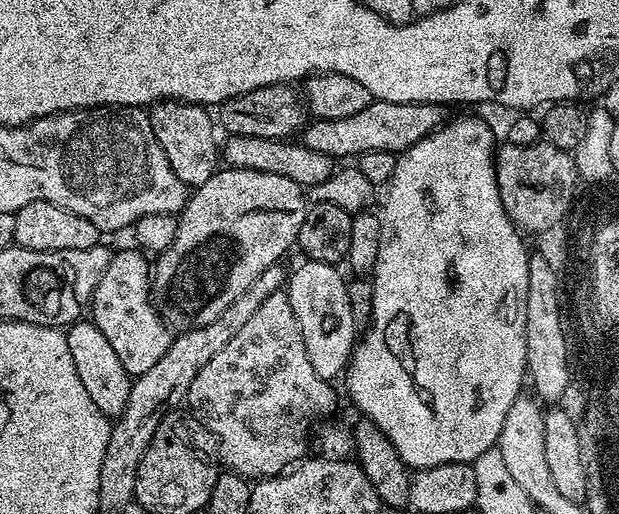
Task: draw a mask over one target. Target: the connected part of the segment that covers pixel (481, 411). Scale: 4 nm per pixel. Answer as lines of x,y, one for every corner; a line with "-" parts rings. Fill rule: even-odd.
457,118
446,121
445,125
439,127
435,132
431,132
423,140
419,140
419,144
415,144
411,148
407,148
402,154
397,155
397,163
395,164
395,172
391,176
391,180
387,184
385,194
385,207
379,210
381,216
381,235
379,236
379,256
375,260
371,271
371,281
373,283
373,311
369,313
369,321
367,329
369,331
360,335
359,341
354,345
353,357
349,360
347,373
344,375
343,383
349,389
349,398
357,405
357,410
361,413
362,419
373,422
378,426
383,436
394,445
395,452
405,462
406,467
410,471
430,470
439,464
455,464
463,462
471,464
479,456
483,456
483,452
494,449
497,444
497,438
501,434
503,428
503,420
507,420
507,412
511,412
511,404
515,404
515,400
522,397
523,390
521,385
526,385
527,371
525,369
525,325
527,324
527,292
529,291
529,260
530,251
525,251
525,246
521,243
522,235
513,226
512,221
506,221
506,213
503,208
503,200
499,196
499,188
497,187
497,172
495,170
495,141
493,142
493,130
481,118

